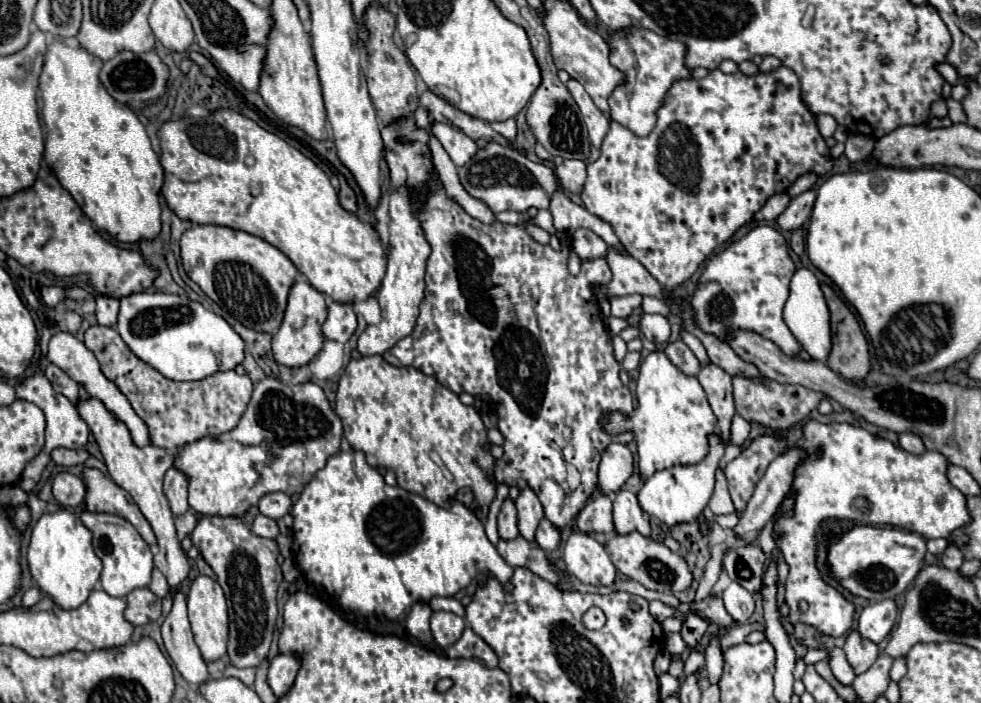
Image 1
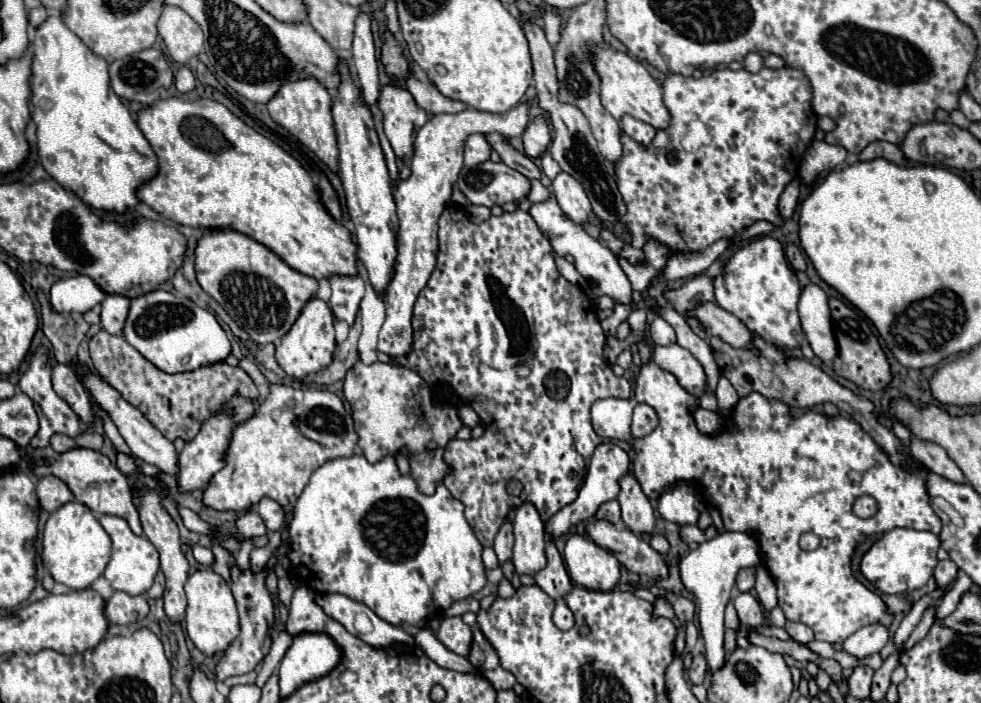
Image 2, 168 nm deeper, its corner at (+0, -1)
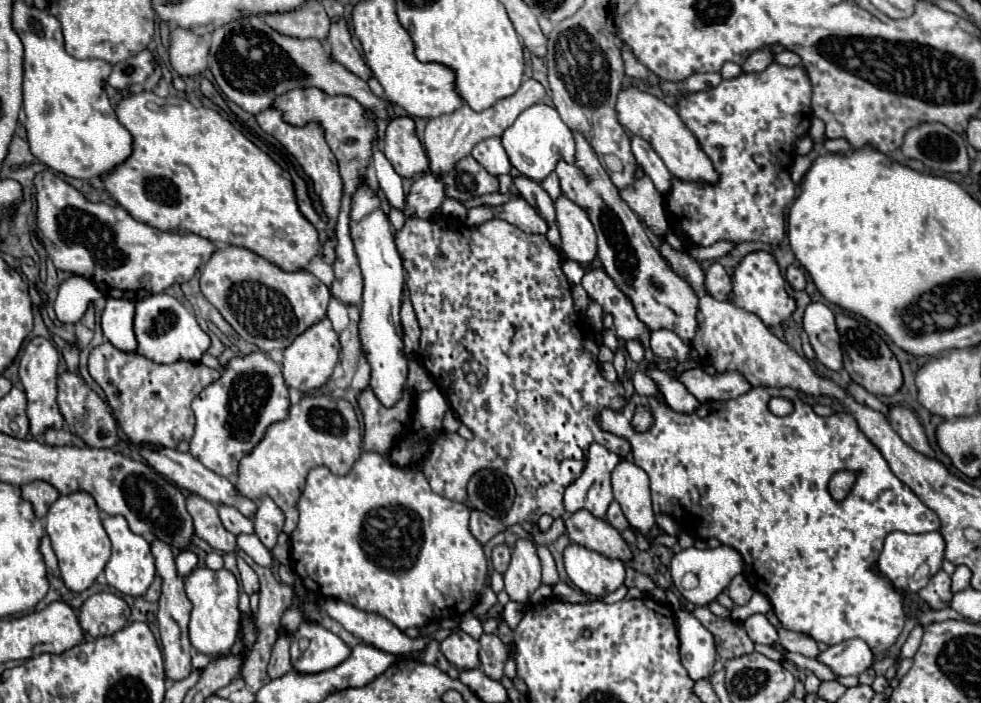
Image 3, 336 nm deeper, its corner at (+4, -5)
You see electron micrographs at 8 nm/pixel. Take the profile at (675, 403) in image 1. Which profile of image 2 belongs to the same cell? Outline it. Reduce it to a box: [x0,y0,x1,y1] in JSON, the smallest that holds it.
[592,362,942,644]

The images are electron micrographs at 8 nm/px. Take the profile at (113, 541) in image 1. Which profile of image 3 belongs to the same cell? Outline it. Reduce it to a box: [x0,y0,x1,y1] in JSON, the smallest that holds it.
[102,516,156,596]

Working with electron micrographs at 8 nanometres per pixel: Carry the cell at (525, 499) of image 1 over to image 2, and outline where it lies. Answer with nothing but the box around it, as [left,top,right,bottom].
[514,504,546,576]

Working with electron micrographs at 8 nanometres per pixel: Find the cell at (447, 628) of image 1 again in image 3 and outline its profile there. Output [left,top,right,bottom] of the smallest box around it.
[440,630,480,670]

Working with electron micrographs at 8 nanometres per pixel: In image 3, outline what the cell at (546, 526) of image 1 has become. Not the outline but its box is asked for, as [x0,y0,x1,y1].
[564,444,620,518]

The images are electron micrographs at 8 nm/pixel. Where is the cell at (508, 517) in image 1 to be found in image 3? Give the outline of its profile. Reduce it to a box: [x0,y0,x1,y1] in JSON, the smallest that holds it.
[492,544,510,574]

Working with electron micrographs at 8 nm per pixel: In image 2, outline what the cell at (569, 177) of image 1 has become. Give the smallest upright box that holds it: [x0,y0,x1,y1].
[552,172,592,226]

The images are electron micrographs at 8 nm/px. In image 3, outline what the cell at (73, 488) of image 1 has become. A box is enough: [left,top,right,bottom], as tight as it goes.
[20,480,58,518]

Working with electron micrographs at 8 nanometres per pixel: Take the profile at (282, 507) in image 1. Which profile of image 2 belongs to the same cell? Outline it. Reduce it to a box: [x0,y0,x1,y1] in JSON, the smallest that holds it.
[256,498,284,532]

